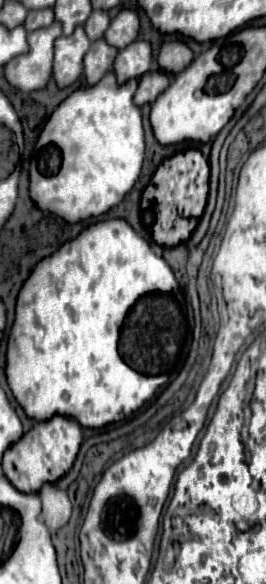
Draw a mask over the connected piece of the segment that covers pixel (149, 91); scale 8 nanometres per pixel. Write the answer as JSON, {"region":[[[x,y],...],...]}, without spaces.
{"region":[[[147,72],[145,76],[141,76],[139,80],[139,88],[135,92],[133,102],[137,106],[149,104],[153,102],[165,88],[169,86],[169,76],[165,72]]]}

